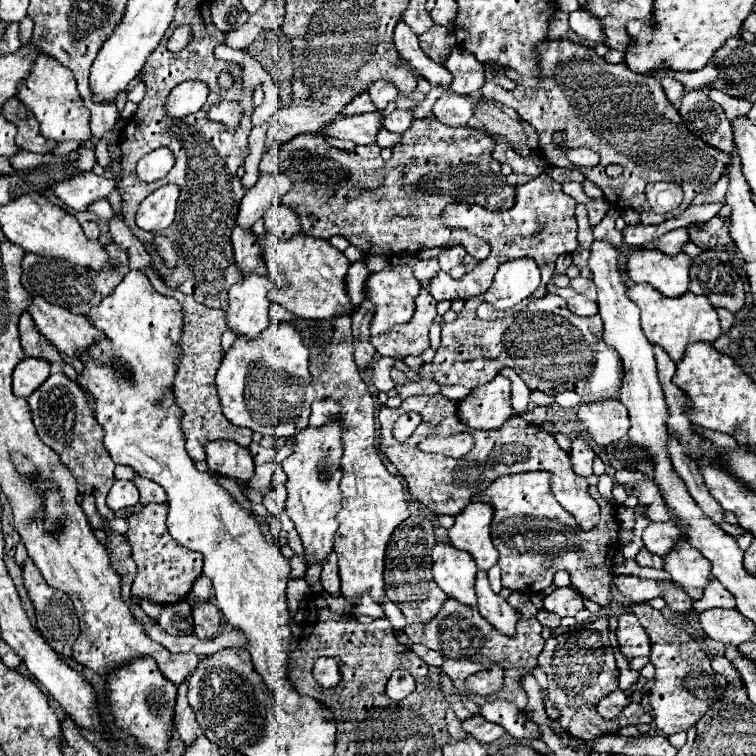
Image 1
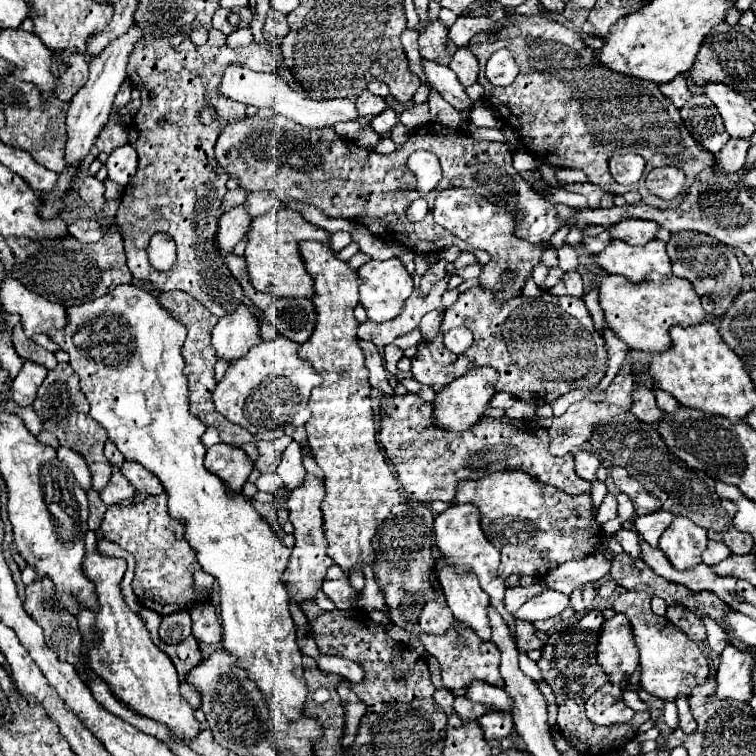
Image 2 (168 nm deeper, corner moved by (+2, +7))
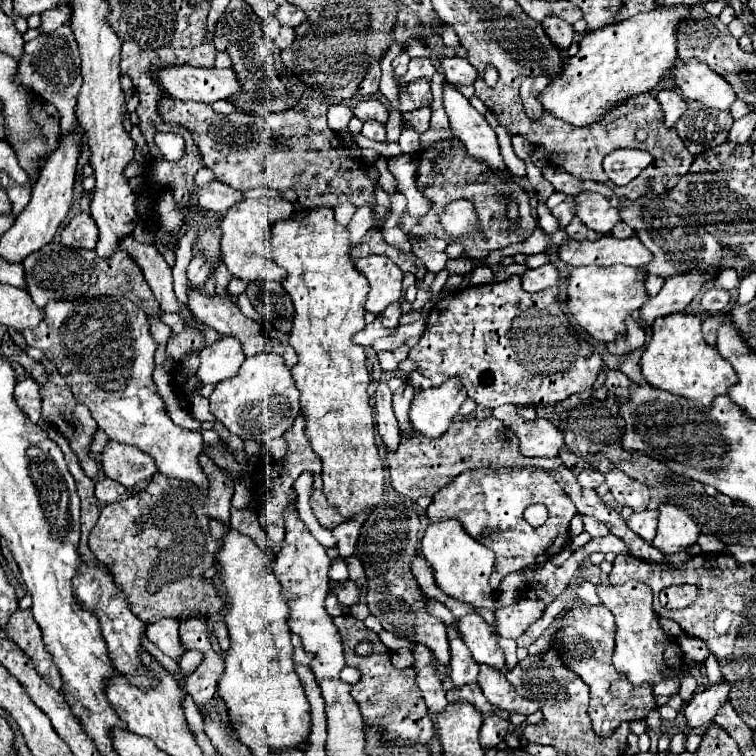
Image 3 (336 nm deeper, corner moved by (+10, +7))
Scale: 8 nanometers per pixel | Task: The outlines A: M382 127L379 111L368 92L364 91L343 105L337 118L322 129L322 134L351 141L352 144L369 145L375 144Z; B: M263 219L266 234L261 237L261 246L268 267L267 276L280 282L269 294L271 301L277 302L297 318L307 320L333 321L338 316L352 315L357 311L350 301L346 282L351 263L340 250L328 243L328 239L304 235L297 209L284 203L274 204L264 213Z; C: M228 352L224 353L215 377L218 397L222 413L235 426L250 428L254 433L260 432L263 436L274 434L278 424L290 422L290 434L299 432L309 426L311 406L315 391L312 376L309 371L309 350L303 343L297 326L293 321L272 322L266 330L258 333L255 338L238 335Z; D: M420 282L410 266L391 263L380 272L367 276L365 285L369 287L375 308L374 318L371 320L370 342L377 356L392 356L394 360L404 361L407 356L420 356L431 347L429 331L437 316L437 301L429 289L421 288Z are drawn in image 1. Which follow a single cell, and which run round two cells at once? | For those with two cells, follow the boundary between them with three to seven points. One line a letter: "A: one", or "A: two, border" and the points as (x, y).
A: two, border (377, 111), (354, 115), (339, 115)
B: two, border (266, 233), (276, 235), (282, 239), (302, 233)
C: one
D: two, border (421, 288), (414, 299), (413, 314), (407, 321), (371, 337)

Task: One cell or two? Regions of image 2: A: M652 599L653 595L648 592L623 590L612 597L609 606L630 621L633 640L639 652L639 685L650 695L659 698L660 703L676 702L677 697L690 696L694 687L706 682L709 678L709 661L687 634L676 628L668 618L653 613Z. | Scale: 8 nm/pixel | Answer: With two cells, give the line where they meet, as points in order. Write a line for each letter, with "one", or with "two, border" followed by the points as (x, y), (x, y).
A: one

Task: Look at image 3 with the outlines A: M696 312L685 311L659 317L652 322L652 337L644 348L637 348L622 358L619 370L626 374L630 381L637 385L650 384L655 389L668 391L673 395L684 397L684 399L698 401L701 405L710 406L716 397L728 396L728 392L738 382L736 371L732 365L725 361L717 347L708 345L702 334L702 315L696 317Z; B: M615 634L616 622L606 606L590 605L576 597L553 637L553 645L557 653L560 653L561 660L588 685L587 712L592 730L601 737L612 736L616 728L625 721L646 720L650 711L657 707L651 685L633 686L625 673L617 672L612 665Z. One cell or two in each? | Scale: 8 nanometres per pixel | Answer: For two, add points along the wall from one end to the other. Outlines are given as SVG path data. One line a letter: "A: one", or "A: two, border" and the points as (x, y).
A: two, border (643, 348), (638, 366), (641, 375), (647, 383)
B: one

